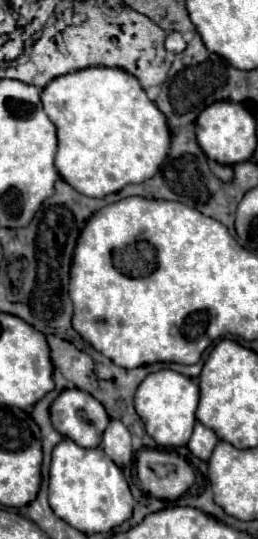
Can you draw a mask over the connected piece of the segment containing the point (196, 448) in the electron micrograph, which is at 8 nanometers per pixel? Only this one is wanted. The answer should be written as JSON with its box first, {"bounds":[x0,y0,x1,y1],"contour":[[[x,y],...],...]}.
{"bounds":[188,422,218,460],"contour":[[[196,422],[194,434],[192,434],[190,442],[188,442],[188,450],[190,450],[196,458],[200,458],[200,460],[208,460],[216,444],[218,444],[218,436],[216,436],[210,428],[206,428],[204,424]]]}

